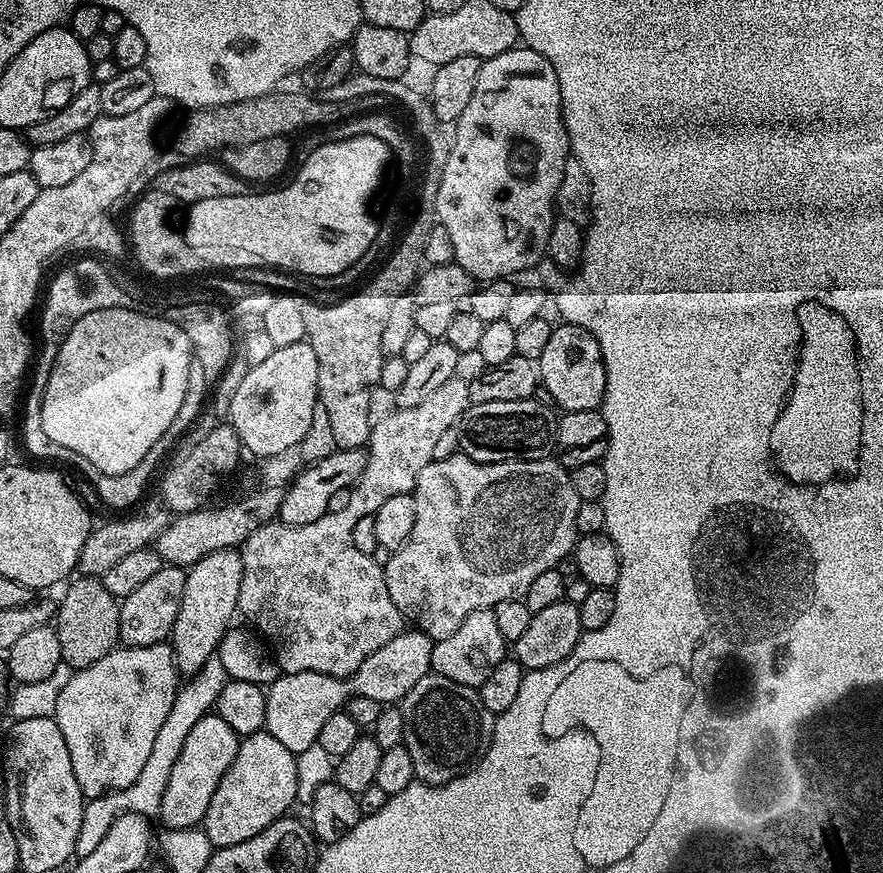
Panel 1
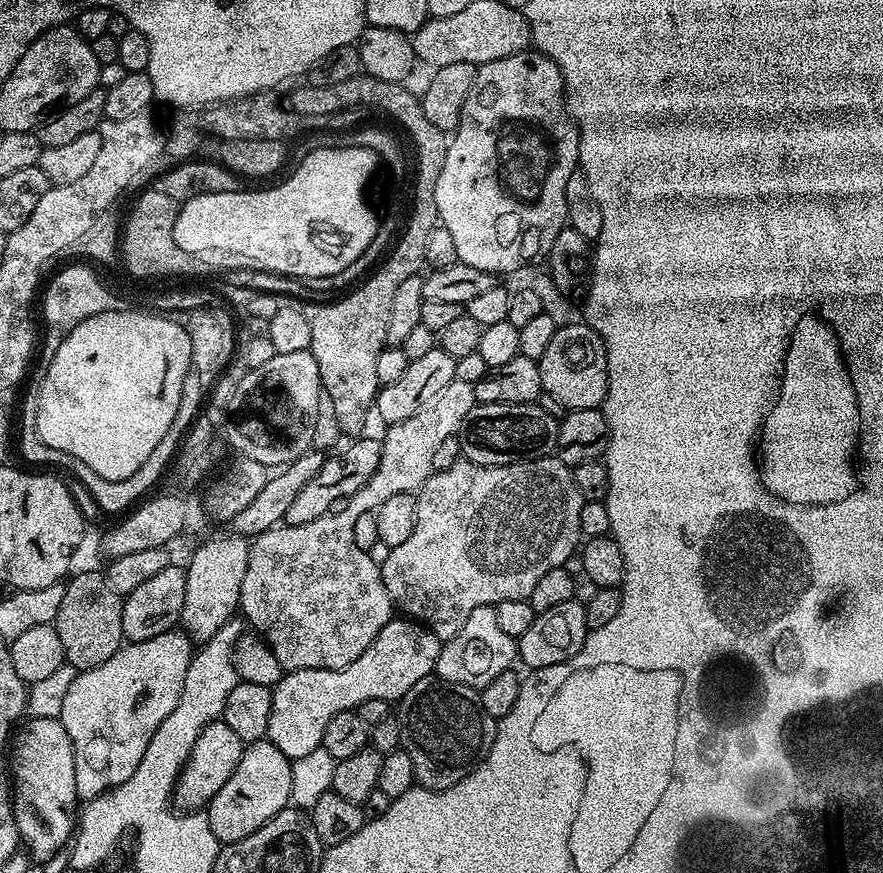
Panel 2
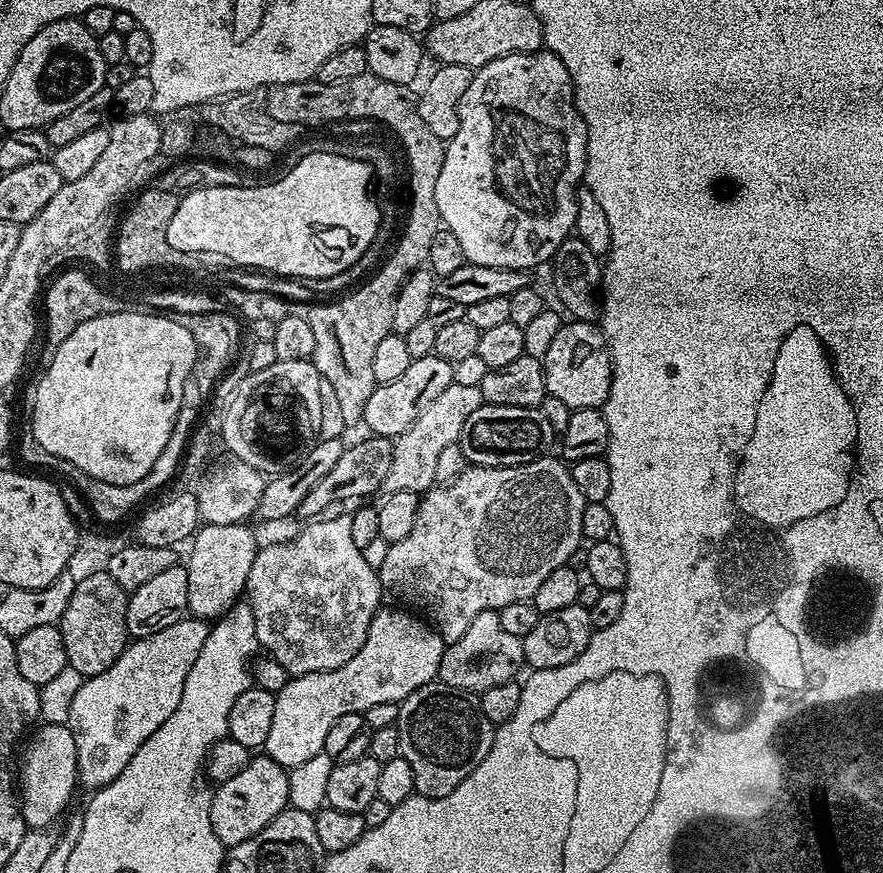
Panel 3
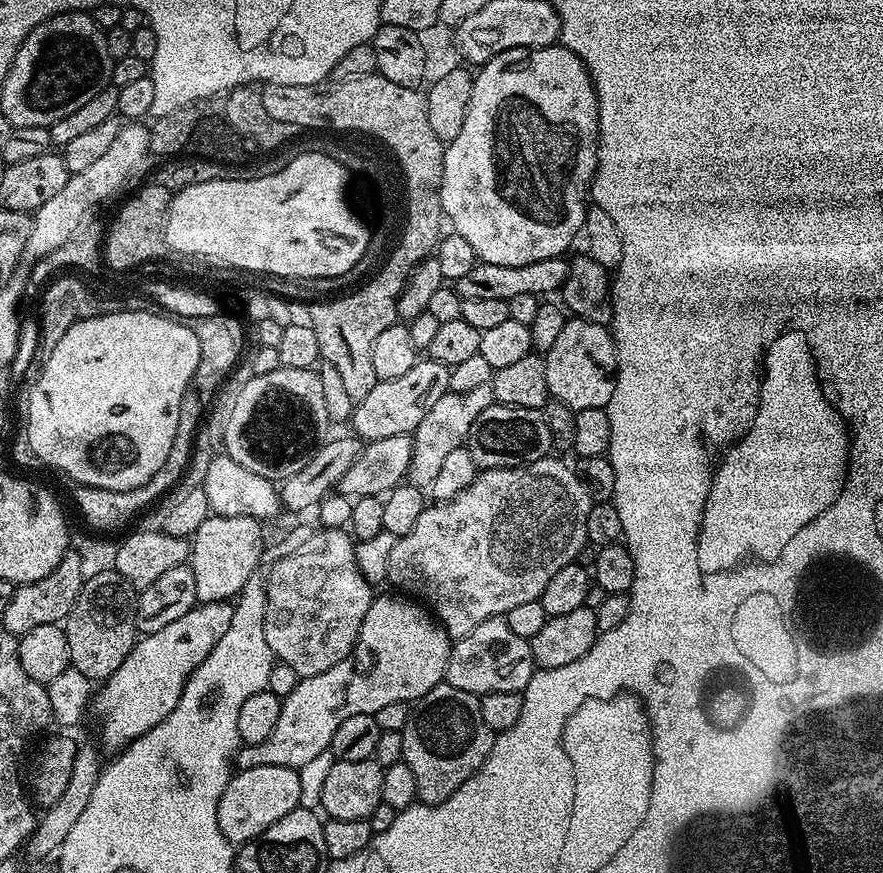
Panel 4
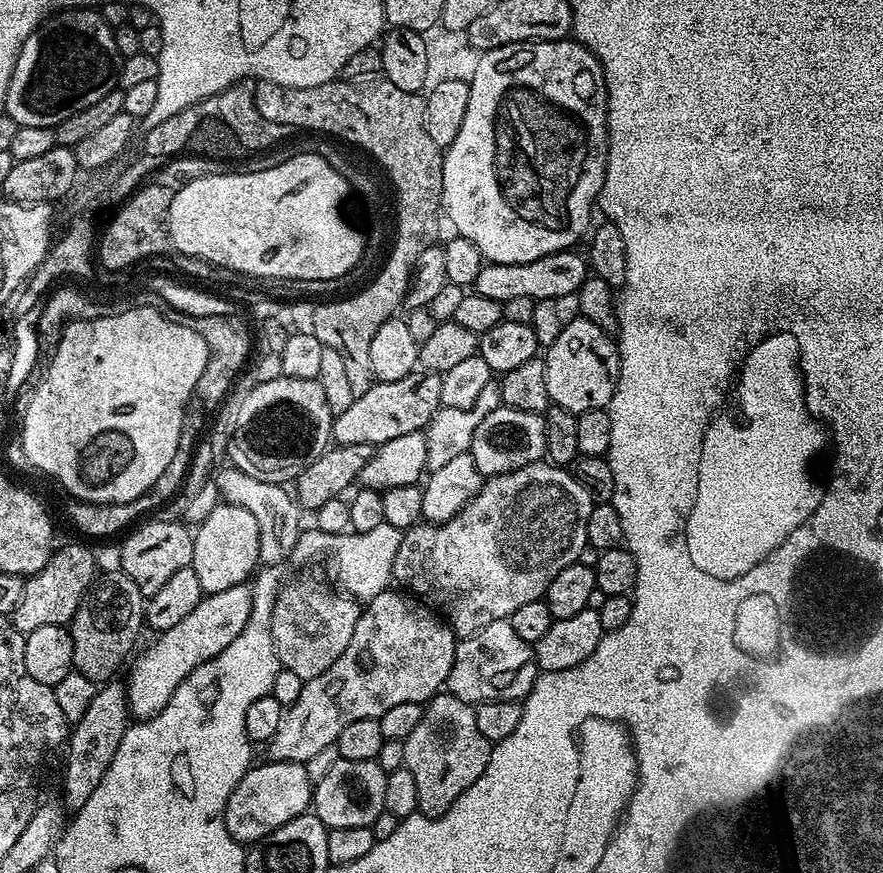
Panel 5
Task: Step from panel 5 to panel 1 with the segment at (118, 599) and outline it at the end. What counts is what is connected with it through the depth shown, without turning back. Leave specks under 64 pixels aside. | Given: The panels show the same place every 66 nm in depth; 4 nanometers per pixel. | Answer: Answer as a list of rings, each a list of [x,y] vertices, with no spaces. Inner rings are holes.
[[[81,575],[76,579],[73,579],[67,585],[69,588],[65,590],[64,597],[59,597],[54,617],[54,627],[58,634],[58,646],[62,646],[61,661],[69,664],[73,670],[94,666],[94,662],[98,662],[98,658],[106,658],[106,654],[110,654],[112,649],[120,644],[120,631],[118,630],[120,601],[114,594],[110,594],[110,590],[106,590],[103,579],[86,575]]]

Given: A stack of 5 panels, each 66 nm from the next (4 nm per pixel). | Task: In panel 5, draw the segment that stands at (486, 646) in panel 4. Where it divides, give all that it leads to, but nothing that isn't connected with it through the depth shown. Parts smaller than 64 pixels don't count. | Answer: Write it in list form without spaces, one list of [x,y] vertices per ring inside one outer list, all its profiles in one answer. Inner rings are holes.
[[[499,620],[457,643],[446,688],[452,695],[462,698],[462,702],[473,706],[487,700],[523,701],[537,675],[533,645],[522,642],[508,620]]]

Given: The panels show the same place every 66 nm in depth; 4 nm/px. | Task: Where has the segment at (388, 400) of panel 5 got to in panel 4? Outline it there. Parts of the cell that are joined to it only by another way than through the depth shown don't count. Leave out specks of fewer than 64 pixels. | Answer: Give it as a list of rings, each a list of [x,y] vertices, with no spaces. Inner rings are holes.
[[[420,358],[414,366],[410,366],[408,373],[401,374],[399,378],[377,380],[370,394],[366,394],[366,398],[355,401],[350,421],[351,431],[364,442],[378,438],[407,436],[415,432],[418,422],[422,422],[426,414],[430,414],[434,402],[438,402],[438,398],[442,398],[450,391],[449,371],[450,369],[442,362]]]

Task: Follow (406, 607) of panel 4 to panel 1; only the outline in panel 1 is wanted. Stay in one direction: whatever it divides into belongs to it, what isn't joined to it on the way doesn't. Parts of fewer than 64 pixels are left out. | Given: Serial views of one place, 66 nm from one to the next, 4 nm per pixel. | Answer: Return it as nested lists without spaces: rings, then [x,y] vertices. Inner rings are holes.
[[[410,628],[396,635],[390,642],[386,642],[386,645],[382,646],[381,649],[374,650],[374,654],[370,654],[370,658],[366,658],[366,662],[362,662],[362,666],[358,666],[358,670],[353,676],[341,678],[318,674],[317,672],[280,674],[274,684],[276,688],[284,688],[284,708],[273,707],[271,709],[270,731],[272,736],[278,738],[278,742],[282,742],[282,746],[286,746],[286,750],[295,753],[301,752],[316,744],[318,733],[322,731],[322,725],[325,724],[326,718],[330,718],[330,714],[341,711],[347,705],[349,696],[374,698],[381,706],[392,706],[403,701],[405,694],[410,690],[410,686],[414,686],[414,682],[418,682],[418,678],[429,675],[432,666],[433,643],[424,632]]]

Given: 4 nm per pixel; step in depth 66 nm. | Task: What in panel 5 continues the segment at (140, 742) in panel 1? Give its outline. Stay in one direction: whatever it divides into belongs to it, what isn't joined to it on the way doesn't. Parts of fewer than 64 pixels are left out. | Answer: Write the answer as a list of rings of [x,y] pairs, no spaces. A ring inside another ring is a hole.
[[[247,583],[234,586],[230,590],[210,592],[178,622],[178,626],[170,626],[170,630],[159,633],[156,641],[131,661],[132,673],[126,679],[128,693],[128,710],[133,717],[147,718],[158,714],[166,702],[170,702],[174,690],[182,686],[182,682],[202,662],[222,654],[238,634],[242,634],[242,626],[250,618],[252,609],[253,589]],[[137,659],[137,660],[136,660]],[[136,660],[136,661],[135,661]]]

